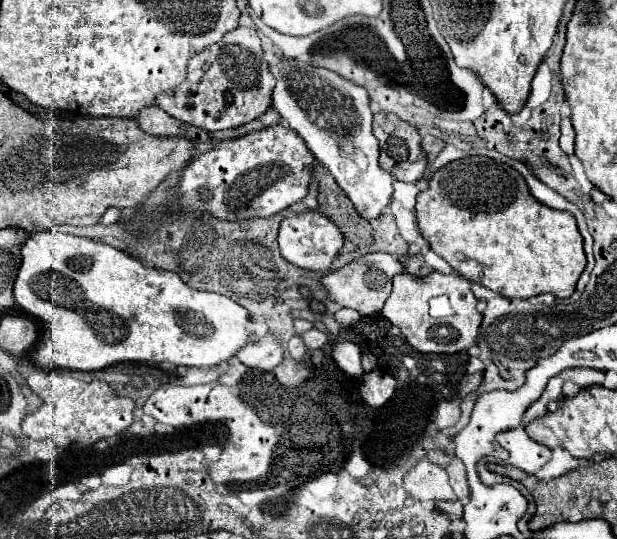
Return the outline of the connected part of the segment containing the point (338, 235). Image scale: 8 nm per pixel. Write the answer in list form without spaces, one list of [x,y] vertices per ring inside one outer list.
[[[319,211],[289,215],[281,221],[281,227],[279,227],[279,247],[281,247],[283,259],[307,271],[327,271],[331,267],[331,261],[339,255],[343,241],[345,239],[339,227],[329,217],[321,215]]]

